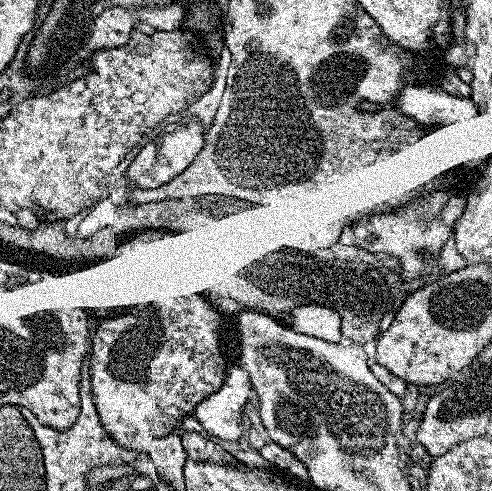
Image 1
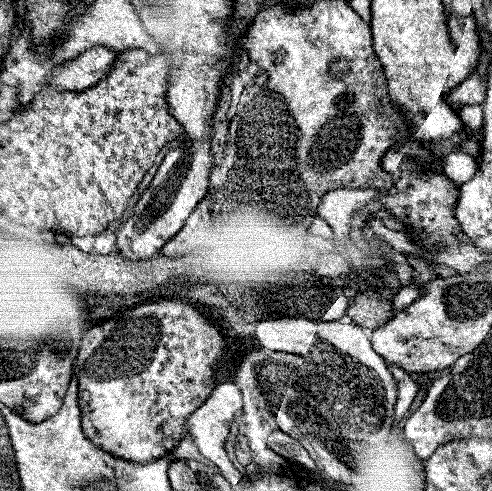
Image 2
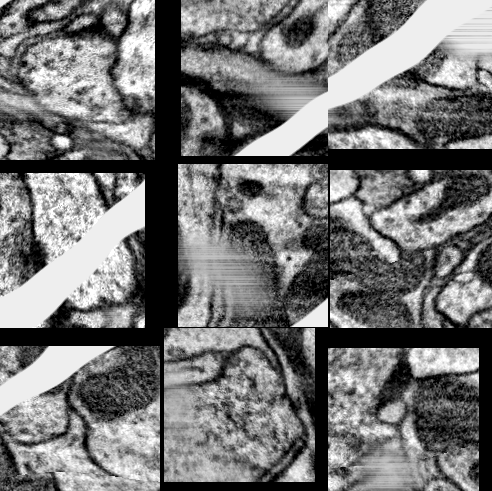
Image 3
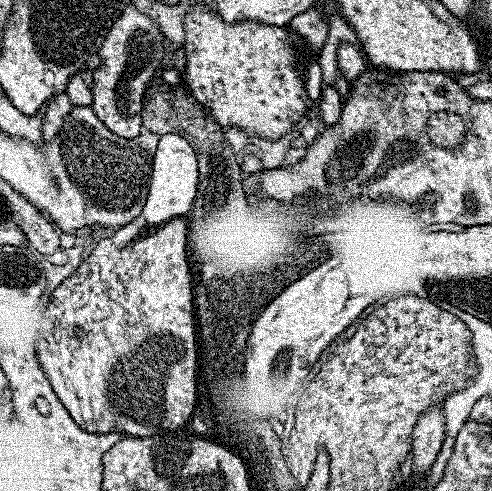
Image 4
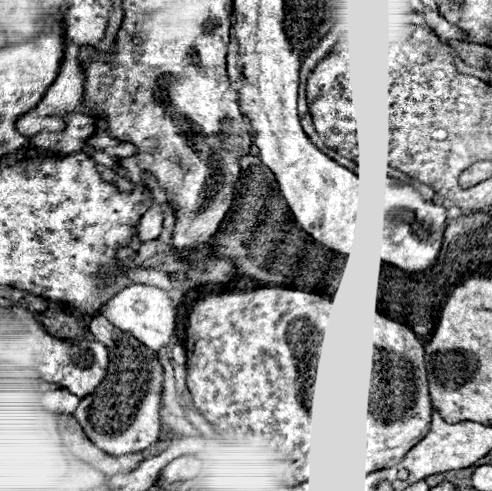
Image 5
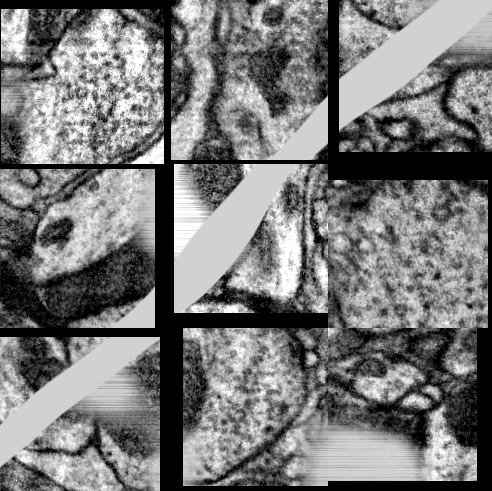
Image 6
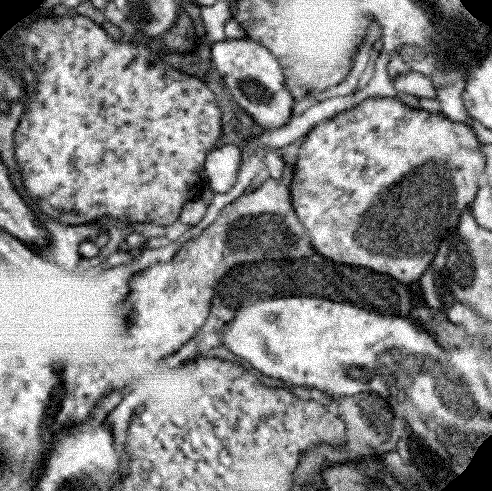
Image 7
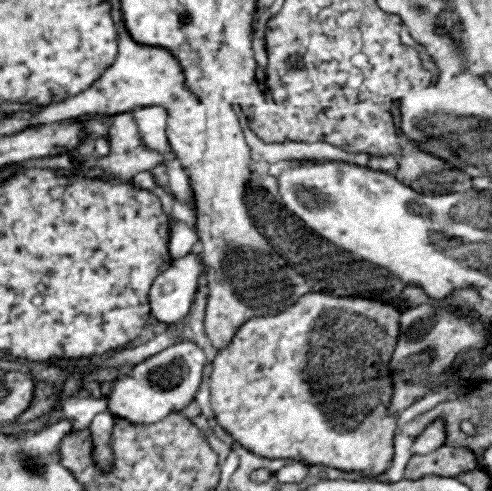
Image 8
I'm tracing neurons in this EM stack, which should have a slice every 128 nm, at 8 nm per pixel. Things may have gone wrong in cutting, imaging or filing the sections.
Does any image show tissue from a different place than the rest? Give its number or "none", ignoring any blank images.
none

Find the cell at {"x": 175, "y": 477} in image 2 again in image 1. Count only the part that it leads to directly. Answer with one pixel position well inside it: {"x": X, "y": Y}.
{"x": 199, "y": 449}

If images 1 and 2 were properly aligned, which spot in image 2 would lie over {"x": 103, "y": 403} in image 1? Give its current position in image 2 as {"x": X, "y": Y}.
{"x": 82, "y": 392}

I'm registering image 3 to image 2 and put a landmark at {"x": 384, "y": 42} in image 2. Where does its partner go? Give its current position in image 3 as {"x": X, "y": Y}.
{"x": 28, "y": 183}

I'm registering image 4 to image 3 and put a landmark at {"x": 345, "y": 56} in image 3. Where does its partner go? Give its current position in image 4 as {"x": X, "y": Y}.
{"x": 251, "y": 280}

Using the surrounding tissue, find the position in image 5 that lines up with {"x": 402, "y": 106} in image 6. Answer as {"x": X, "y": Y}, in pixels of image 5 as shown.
{"x": 92, "y": 103}

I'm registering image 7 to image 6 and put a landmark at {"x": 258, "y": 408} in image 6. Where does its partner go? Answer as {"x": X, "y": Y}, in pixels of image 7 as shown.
{"x": 365, "y": 151}

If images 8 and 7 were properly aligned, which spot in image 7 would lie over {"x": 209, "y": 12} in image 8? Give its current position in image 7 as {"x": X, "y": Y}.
{"x": 66, "y": 397}

